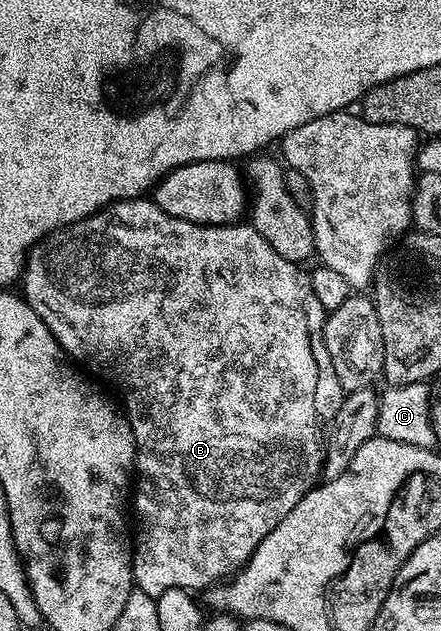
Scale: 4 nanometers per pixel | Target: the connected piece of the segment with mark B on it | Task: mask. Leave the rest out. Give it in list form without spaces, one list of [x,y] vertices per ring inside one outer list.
[[[151,199],[115,201],[112,205],[107,205],[97,213],[91,214],[90,217],[84,217],[81,221],[76,221],[74,225],[67,225],[55,233],[50,233],[47,243],[34,248],[28,254],[23,274],[23,285],[25,281],[23,296],[27,304],[37,312],[39,319],[43,319],[43,323],[47,323],[47,327],[55,335],[55,339],[61,344],[61,348],[74,362],[82,363],[81,361],[86,361],[91,368],[98,369],[107,380],[114,381],[121,388],[122,398],[120,397],[120,400],[123,402],[123,412],[129,419],[129,426],[137,444],[137,459],[135,462],[137,505],[135,501],[133,584],[140,592],[147,594],[148,597],[156,599],[159,595],[163,595],[163,591],[171,591],[172,589],[188,589],[190,591],[202,589],[202,591],[205,591],[218,583],[224,582],[226,579],[232,578],[248,563],[253,552],[259,547],[259,543],[263,543],[263,539],[267,539],[267,535],[271,535],[271,531],[275,531],[275,527],[279,527],[279,523],[291,512],[295,507],[295,503],[299,503],[299,499],[303,499],[303,495],[314,488],[322,476],[325,463],[327,419],[333,418],[339,411],[343,390],[339,383],[339,375],[335,375],[335,367],[331,363],[331,355],[327,351],[327,343],[325,342],[327,311],[323,307],[323,303],[319,303],[319,299],[315,296],[315,291],[311,287],[309,273],[301,269],[304,268],[298,262],[283,259],[283,255],[279,255],[279,251],[275,251],[275,247],[271,247],[271,243],[267,243],[267,239],[263,239],[263,235],[259,235],[259,231],[255,231],[252,224],[196,225],[190,221],[167,215],[167,211],[163,211]]]

